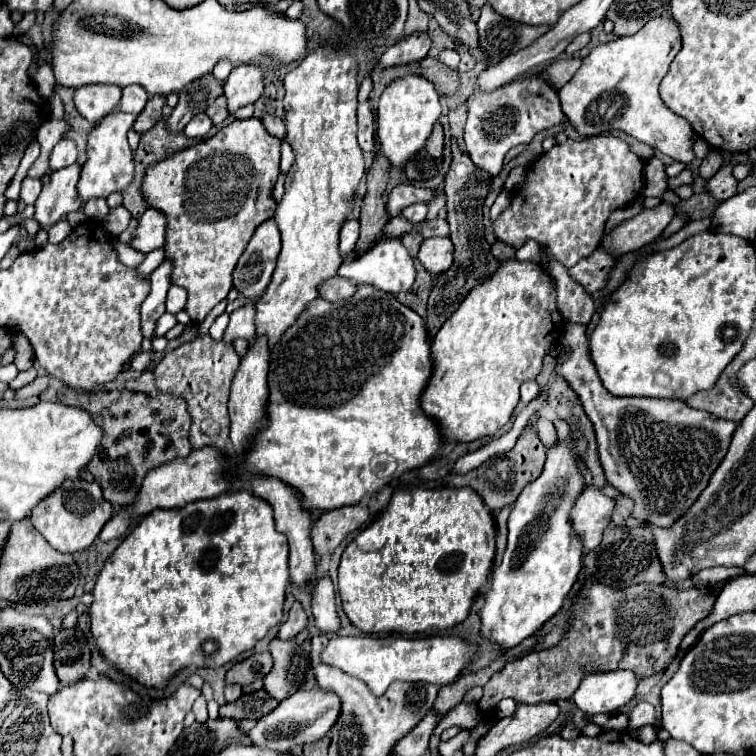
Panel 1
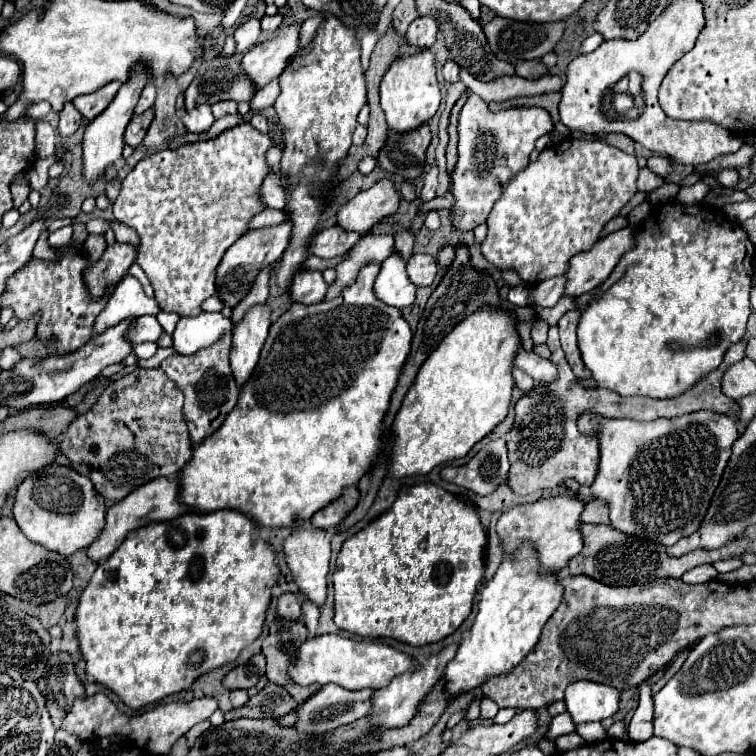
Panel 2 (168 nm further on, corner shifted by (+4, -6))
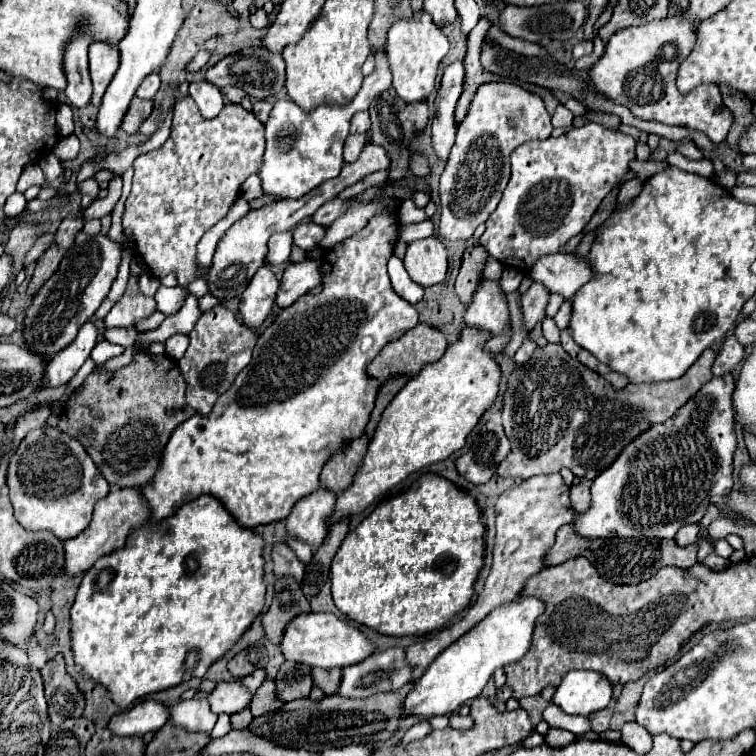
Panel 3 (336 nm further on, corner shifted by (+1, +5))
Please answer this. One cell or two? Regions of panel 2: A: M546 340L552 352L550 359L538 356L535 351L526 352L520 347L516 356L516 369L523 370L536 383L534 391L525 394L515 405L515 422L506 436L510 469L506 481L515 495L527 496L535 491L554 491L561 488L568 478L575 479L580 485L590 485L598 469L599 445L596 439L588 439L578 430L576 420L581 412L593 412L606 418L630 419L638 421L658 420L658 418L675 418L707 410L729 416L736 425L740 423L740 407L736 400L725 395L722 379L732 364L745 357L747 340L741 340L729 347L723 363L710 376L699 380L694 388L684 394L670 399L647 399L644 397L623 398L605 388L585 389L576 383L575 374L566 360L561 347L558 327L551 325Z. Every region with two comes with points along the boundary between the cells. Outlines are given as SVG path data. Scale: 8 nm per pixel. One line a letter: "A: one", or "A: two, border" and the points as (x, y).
A: two, border (550, 358), (558, 364), (557, 378), (547, 384), (536, 383)

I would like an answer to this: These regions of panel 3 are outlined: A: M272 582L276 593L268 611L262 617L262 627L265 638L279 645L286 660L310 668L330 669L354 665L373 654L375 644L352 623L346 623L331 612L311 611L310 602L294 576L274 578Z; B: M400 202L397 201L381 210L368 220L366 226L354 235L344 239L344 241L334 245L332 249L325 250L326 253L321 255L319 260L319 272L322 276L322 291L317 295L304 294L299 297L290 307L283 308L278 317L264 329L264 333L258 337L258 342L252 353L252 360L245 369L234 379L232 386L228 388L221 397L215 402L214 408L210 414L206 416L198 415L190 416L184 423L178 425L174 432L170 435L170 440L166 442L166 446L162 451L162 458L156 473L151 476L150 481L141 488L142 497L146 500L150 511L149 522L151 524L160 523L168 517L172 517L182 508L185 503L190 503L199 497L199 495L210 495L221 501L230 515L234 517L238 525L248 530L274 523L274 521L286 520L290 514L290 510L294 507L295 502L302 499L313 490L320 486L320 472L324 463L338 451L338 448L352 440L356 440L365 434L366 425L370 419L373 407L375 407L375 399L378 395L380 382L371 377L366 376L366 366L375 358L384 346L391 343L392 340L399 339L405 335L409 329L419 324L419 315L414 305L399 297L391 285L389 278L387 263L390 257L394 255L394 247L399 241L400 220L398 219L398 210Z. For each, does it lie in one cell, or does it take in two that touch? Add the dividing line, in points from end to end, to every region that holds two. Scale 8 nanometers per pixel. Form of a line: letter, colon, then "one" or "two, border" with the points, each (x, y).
A: two, border (310, 611), (300, 612), (282, 628), (278, 644)
B: one

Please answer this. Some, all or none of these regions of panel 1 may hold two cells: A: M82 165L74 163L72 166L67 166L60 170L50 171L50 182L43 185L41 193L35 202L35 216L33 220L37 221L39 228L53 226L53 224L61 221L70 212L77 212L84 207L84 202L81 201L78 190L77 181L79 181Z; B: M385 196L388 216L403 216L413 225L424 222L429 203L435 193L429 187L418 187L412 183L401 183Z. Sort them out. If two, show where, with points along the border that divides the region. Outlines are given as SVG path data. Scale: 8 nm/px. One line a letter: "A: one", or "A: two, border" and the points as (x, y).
A: one
B: two, border (428, 203), (426, 201), (410, 203), (400, 214)

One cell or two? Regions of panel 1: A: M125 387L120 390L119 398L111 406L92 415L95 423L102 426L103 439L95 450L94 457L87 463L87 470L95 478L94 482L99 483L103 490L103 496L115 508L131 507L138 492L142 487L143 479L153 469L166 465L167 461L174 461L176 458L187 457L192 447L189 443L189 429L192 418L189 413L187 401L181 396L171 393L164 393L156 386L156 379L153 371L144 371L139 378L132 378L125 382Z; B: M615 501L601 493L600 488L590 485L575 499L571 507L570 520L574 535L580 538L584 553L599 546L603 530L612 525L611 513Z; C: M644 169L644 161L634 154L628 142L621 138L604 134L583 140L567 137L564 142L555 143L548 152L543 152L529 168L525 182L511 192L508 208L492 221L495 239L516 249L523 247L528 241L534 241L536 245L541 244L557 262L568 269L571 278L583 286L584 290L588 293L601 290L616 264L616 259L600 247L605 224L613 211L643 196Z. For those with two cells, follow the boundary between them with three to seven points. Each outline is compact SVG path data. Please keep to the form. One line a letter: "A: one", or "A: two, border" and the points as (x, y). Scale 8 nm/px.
A: one
B: one
C: two, border (599, 247), (583, 257), (568, 269)

